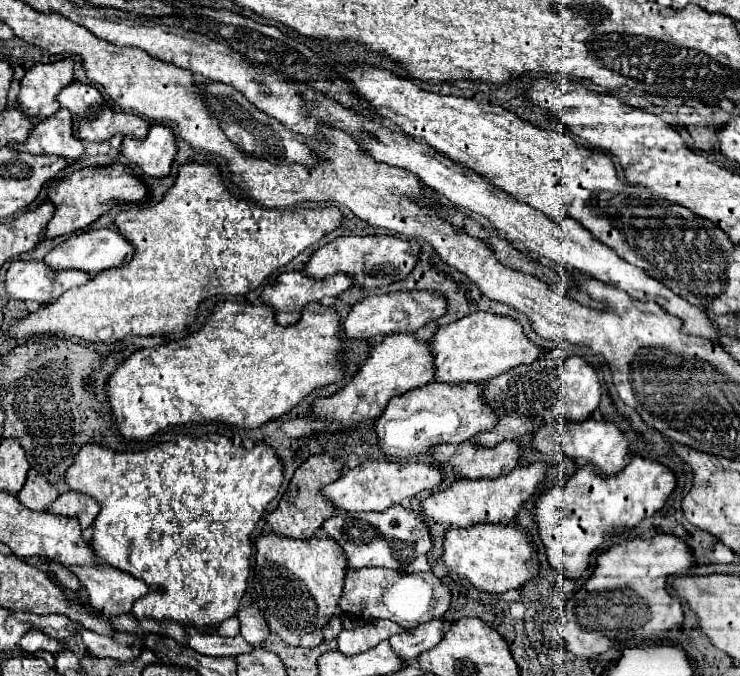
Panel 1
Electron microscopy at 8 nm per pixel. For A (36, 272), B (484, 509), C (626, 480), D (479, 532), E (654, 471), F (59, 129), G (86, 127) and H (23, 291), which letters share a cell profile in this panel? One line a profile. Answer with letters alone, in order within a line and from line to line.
A H
B
C E
D
F
G

